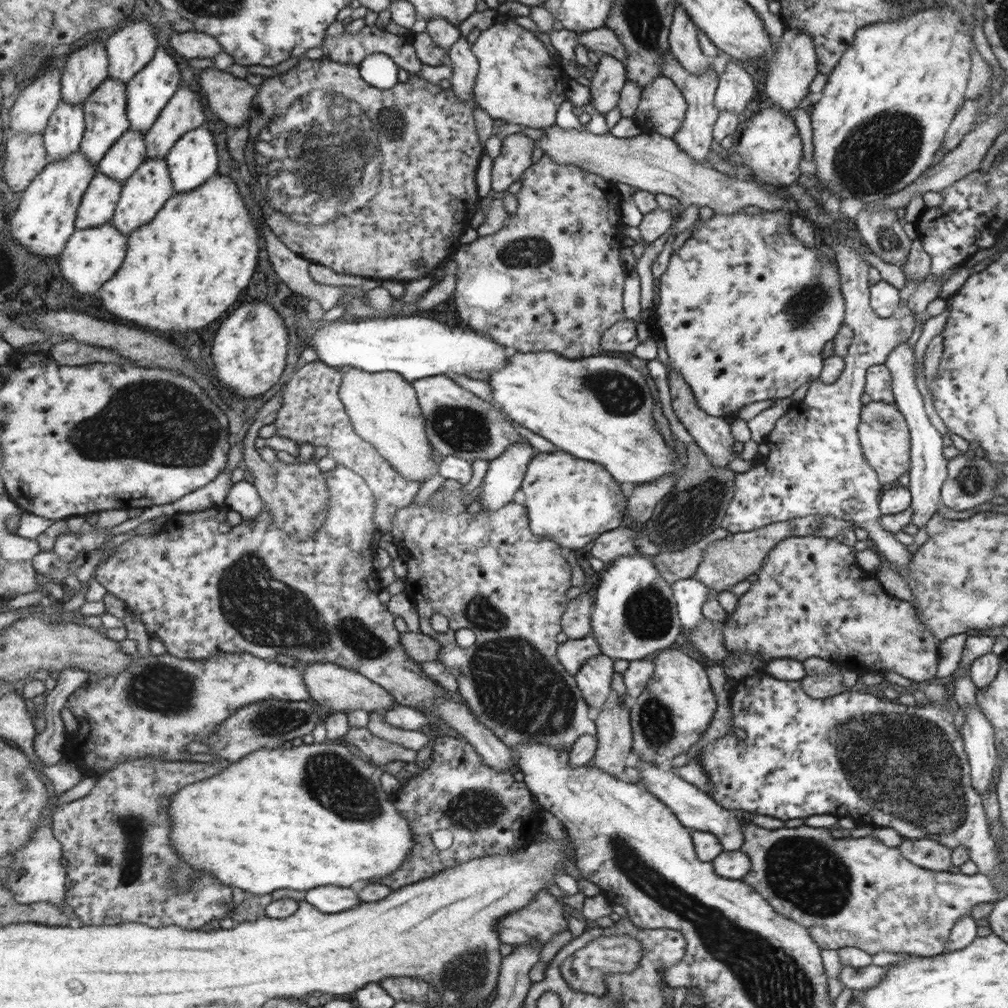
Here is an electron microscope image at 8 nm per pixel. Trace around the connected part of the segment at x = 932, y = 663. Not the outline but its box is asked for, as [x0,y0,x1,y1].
[721,536,938,685]

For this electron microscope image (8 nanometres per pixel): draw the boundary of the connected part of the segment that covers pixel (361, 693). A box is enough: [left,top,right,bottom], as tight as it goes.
[303,662,397,713]

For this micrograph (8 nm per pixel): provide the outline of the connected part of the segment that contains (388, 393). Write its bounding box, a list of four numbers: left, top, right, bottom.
[339,366,439,484]

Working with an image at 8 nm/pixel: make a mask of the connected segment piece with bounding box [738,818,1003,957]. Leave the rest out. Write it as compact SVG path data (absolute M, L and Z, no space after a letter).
M750 818L741 819L738 822L743 836L743 844L741 844L739 850L751 858L751 870L743 878L740 878L740 880L744 881L752 889L756 889L780 916L787 917L788 920L795 921L796 924L808 929L808 932L812 935L812 939L822 949L837 950L838 948L849 946L860 948L863 952L871 956L876 952L881 952L881 950L883 952L895 952L895 954L904 952L918 957L937 955L944 949L949 932L951 932L951 928L953 928L955 922L963 917L963 914L965 916L970 915L973 904L995 902L995 900L1003 898L1003 896L1000 896L1000 892L996 892L995 885L984 874L978 872L977 874L967 876L965 874L953 874L953 872L947 874L947 871L933 872L932 869L921 868L920 865L913 864L912 861L905 858L897 847L890 848L888 845L883 845L881 844L881 840L871 835L858 839L851 837L832 838L830 829L828 828L811 828L803 824L800 827L794 828L763 829L751 823Z

